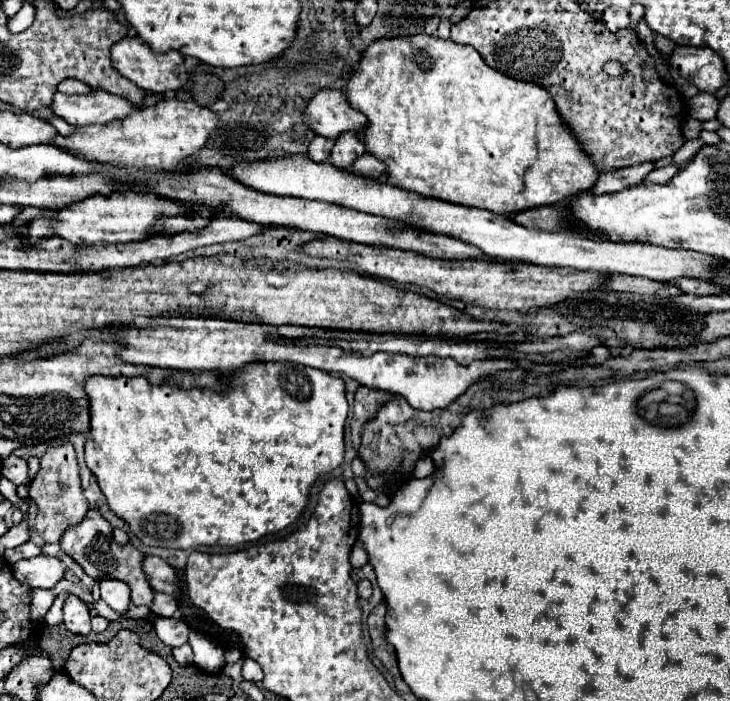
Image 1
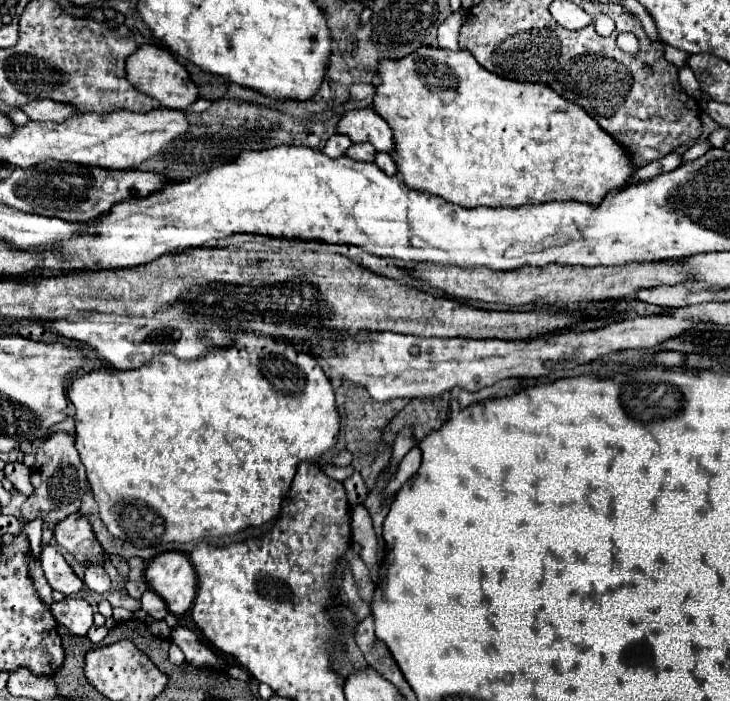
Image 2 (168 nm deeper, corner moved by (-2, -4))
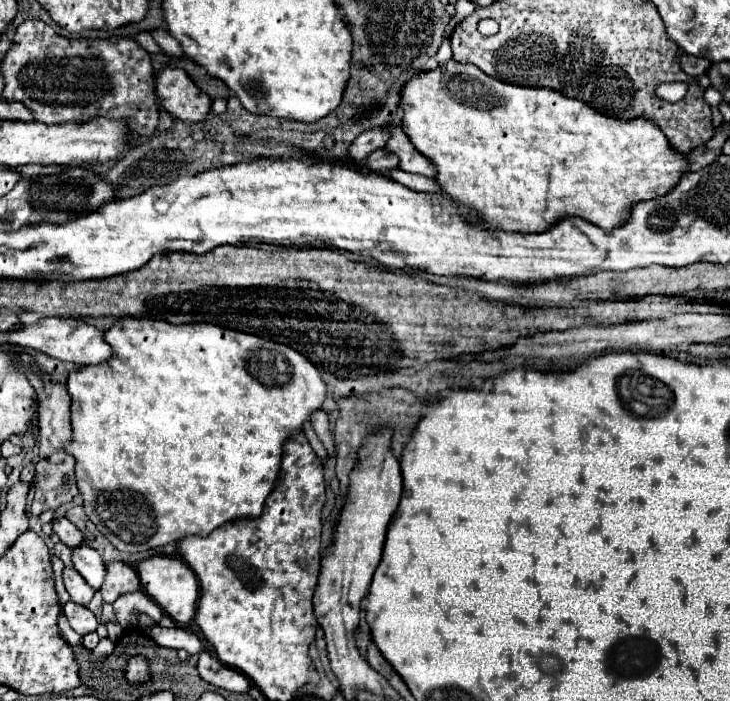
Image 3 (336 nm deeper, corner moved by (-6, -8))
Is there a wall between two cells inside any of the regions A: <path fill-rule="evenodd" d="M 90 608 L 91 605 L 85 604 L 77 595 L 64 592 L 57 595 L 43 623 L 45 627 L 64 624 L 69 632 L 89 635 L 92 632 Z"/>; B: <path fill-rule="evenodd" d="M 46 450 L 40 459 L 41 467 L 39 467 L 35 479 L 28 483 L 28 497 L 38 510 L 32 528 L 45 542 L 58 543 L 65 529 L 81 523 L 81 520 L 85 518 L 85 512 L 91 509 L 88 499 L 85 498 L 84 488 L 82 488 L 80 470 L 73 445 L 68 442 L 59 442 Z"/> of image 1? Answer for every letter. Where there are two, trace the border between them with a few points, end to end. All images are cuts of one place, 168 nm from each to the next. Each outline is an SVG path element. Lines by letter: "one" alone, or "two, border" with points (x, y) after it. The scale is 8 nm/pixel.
A: two, border (70, 594), (61, 605), (62, 623)
B: one

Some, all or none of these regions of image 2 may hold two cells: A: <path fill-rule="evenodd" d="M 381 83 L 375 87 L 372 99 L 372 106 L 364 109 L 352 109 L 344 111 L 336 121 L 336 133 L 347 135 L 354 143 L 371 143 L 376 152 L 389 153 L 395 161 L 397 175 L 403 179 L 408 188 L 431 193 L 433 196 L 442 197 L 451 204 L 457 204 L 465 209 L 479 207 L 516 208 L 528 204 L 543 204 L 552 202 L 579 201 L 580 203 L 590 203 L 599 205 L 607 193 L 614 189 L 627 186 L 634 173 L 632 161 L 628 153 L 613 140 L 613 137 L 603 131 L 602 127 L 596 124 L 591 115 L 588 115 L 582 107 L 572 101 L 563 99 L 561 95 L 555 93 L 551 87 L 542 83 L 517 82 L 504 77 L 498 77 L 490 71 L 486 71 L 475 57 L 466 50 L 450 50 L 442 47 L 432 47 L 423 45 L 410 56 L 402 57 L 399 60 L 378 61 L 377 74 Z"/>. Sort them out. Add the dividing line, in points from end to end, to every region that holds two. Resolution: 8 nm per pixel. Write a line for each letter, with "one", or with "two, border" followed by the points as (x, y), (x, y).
A: two, border (372, 106), (392, 132), (390, 153)

